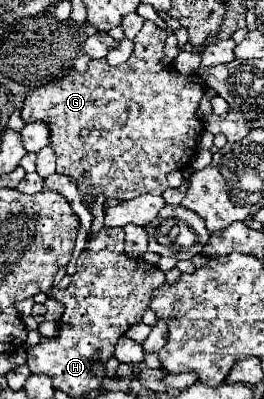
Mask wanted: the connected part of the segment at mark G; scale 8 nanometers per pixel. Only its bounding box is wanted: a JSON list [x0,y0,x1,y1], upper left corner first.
[21,20,205,200]

